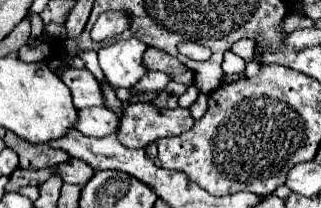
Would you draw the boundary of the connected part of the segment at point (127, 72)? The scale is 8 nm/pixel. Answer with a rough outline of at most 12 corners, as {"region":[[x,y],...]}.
{"region":[[140,39],[98,51],[108,85],[132,87],[146,73]]}

